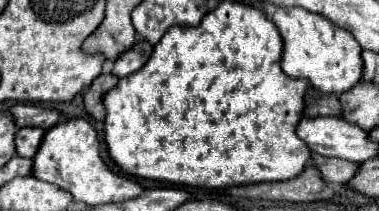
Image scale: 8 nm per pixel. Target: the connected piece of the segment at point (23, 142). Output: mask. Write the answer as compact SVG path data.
M36 127L18 129L16 131L16 155L34 157L42 135L44 135L44 129L36 129Z

